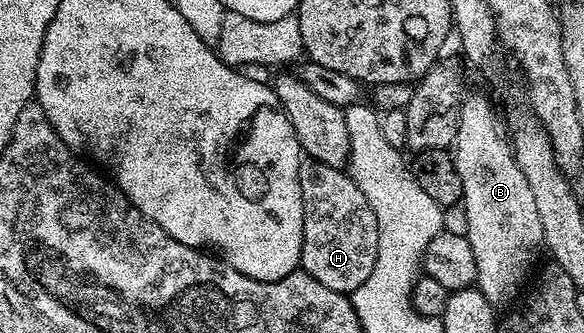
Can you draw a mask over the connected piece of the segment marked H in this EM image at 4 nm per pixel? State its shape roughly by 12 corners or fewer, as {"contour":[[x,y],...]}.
{"contour":[[301,160],[300,269],[351,294],[378,223],[344,169]]}

